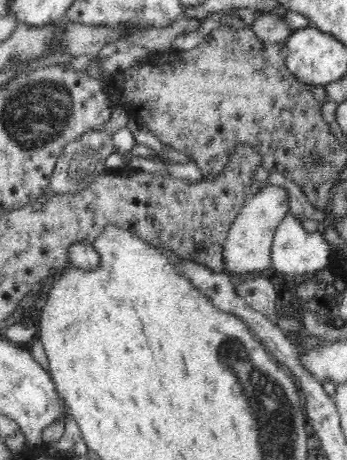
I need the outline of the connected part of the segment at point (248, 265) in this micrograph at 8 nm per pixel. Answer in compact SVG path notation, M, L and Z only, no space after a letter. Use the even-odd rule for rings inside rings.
M269 185L261 192L254 194L245 201L243 208L237 213L229 227L224 244L224 269L230 275L244 275L254 273L260 275L260 271L266 271L272 266L272 243L278 225L288 215L288 194L281 188Z

